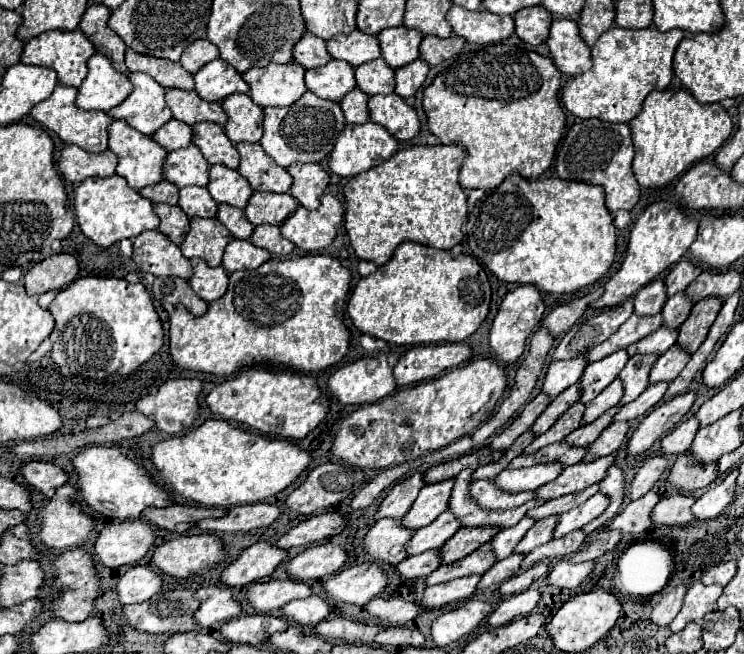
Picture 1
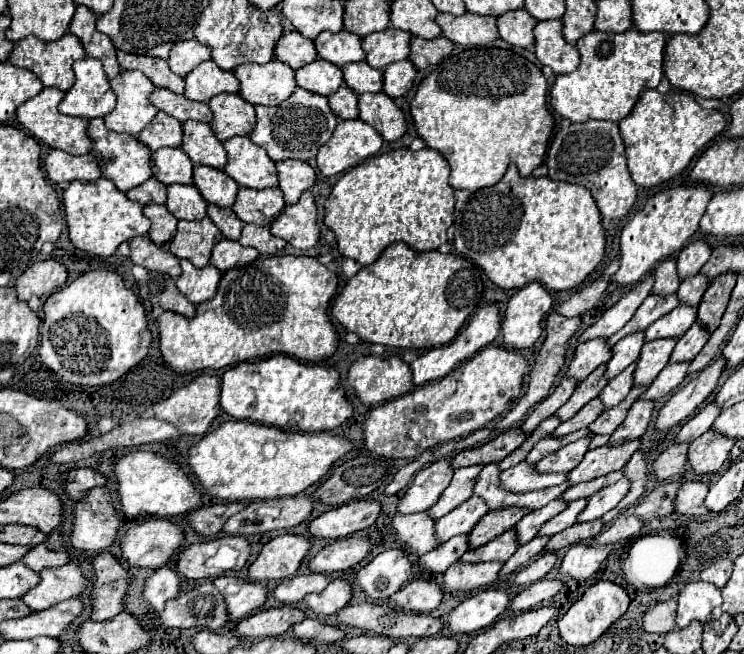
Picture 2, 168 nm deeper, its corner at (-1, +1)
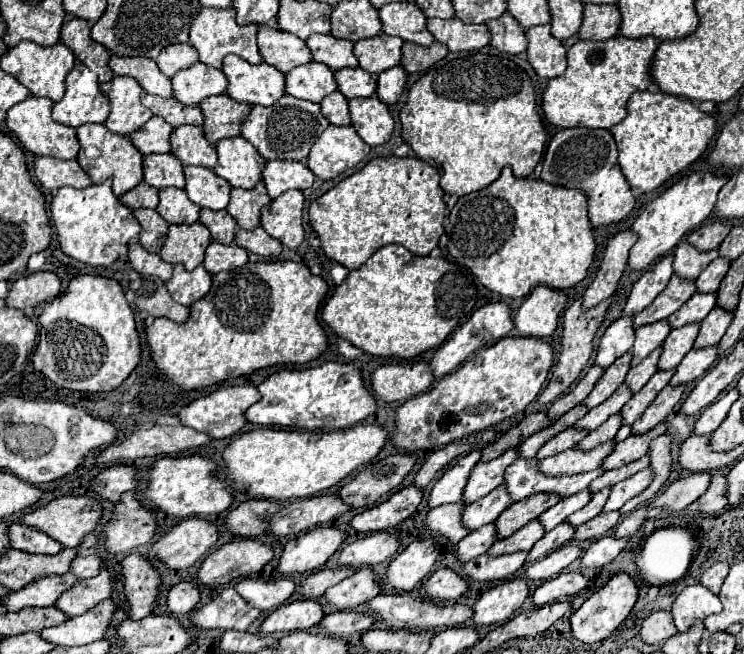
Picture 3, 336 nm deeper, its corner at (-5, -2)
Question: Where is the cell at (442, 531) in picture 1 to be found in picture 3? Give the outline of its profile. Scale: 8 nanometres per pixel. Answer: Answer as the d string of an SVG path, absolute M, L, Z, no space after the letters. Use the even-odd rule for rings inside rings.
M498 486L488 496L480 498L480 502L472 502L464 510L464 524L470 530L476 530L484 524L494 522L508 506L512 504L512 498L508 498L506 486Z

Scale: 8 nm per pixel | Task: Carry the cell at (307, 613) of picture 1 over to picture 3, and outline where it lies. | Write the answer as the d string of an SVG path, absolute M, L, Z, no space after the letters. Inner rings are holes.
M362 568L354 576L326 590L324 598L336 610L352 610L378 596L378 592L380 592L380 584L376 572L372 568Z

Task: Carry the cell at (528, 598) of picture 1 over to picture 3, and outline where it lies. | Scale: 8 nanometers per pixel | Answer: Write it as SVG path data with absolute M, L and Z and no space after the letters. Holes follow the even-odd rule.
M566 572L566 574L552 578L552 580L546 580L540 588L536 588L536 592L532 594L532 602L536 606L544 606L544 604L550 604L550 602L556 602L556 600L570 598L586 586L588 586L588 578L584 574Z

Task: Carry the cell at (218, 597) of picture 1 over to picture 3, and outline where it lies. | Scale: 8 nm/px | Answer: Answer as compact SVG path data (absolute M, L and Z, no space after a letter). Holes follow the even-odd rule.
M248 578L240 580L236 586L238 594L260 610L274 610L282 606L296 588L292 578Z

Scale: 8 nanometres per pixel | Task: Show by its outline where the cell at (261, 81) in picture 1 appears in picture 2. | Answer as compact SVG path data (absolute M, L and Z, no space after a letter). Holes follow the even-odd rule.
M278 59L266 65L240 65L232 71L240 79L240 95L252 105L278 105L296 89L296 73Z

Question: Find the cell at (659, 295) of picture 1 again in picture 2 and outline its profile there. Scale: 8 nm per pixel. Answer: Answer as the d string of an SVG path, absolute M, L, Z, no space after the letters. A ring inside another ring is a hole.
M666 259L662 261L656 271L654 271L654 287L652 293L668 297L672 293L676 293L680 281L678 281L678 273L676 273L676 261L674 259Z

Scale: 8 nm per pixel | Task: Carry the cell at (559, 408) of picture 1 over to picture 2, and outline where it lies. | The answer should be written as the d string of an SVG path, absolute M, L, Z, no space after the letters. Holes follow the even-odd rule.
M600 365L598 369L594 369L584 381L580 381L578 385L576 385L576 391L572 393L572 397L564 403L564 407L560 407L560 411L556 411L556 417L560 419L560 421L566 421L566 419L570 419L572 415L576 415L590 399L594 399L594 397L598 397L598 393L606 387L606 379L604 379L604 371L606 371L606 367L604 365Z

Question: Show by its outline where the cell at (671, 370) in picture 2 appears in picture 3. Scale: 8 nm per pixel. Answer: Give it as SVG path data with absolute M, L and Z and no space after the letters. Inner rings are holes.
M708 346L708 348L694 348L690 350L684 360L678 364L676 374L670 380L670 386L678 386L678 384L688 384L692 380L696 380L698 376L702 376L704 372L710 370L710 366L714 364L714 360L718 358L718 346Z

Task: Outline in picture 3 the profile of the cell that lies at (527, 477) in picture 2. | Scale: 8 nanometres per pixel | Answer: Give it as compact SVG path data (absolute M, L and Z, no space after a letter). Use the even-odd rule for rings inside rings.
M608 440L594 450L578 450L578 448L568 448L560 454L554 454L550 458L540 460L540 470L548 476L560 476L560 474L580 474L588 472L594 468L600 468L604 458L614 450L616 442Z

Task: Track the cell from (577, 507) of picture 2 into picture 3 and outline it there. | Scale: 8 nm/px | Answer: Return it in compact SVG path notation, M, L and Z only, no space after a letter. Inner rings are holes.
M604 488L604 490L596 492L596 494L594 494L594 498L592 498L592 500L582 508L582 510L574 512L566 522L574 524L574 526L580 526L580 524L584 524L584 522L592 520L594 516L598 516L598 514L602 512L602 508L604 508L606 500L608 500L608 494L610 494L610 488Z

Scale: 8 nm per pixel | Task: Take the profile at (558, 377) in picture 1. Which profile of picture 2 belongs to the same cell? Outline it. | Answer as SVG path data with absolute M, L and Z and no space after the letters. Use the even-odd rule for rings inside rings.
M592 339L588 343L582 343L582 345L576 347L576 351L572 355L572 361L570 361L570 367L566 371L566 377L582 381L598 365L606 363L608 357L610 357L610 347L606 345L606 339Z

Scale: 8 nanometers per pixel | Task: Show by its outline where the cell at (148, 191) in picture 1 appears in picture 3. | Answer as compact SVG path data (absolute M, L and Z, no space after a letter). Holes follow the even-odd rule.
M140 182L136 188L120 196L120 202L132 210L136 208L156 208L158 204L158 190Z

